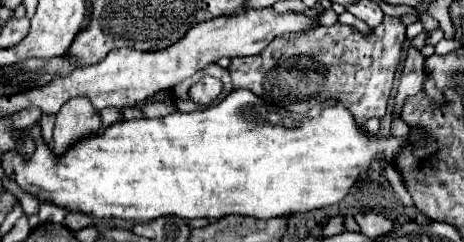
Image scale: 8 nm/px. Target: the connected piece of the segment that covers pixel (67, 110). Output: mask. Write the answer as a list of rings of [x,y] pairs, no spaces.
[[[75,97],[65,103],[57,113],[55,129],[53,129],[53,151],[65,153],[77,139],[87,137],[89,133],[97,133],[101,129],[101,117],[93,105],[89,105],[87,97]]]

